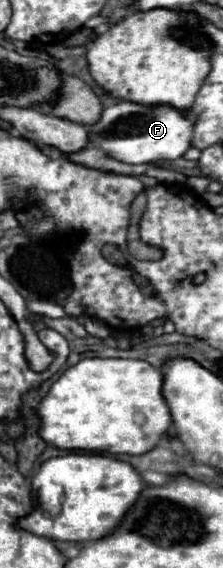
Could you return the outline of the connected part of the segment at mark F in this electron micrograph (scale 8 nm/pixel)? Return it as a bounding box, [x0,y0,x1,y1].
[87,101,195,163]

